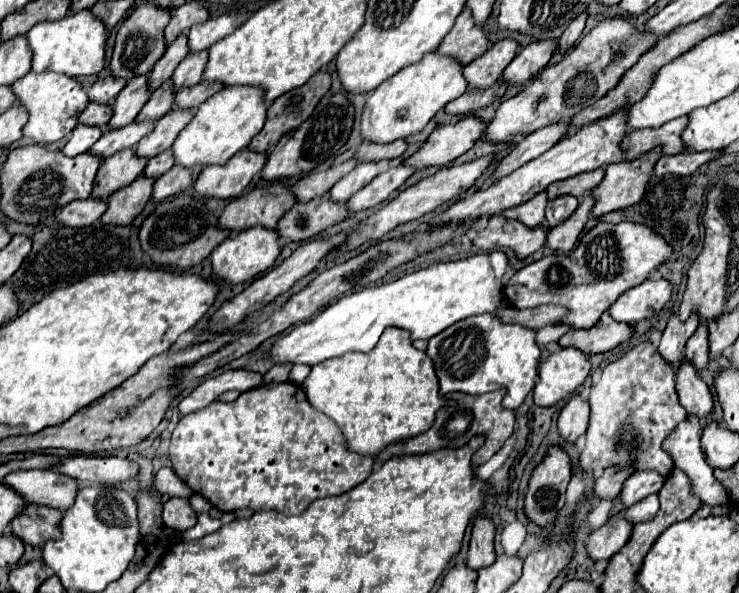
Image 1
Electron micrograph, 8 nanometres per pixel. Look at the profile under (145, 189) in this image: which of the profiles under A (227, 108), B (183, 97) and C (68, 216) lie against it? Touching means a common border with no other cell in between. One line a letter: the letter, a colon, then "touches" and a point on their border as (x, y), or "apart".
A: apart
B: apart
C: touches (105, 209)

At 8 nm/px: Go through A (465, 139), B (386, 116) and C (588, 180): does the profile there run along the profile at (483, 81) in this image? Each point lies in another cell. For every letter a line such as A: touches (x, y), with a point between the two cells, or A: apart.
A: apart
B: touches (464, 76)
C: apart

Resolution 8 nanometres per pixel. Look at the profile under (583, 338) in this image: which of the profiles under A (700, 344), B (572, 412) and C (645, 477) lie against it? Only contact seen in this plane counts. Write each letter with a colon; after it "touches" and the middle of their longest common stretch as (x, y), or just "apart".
A: apart
B: apart
C: apart

